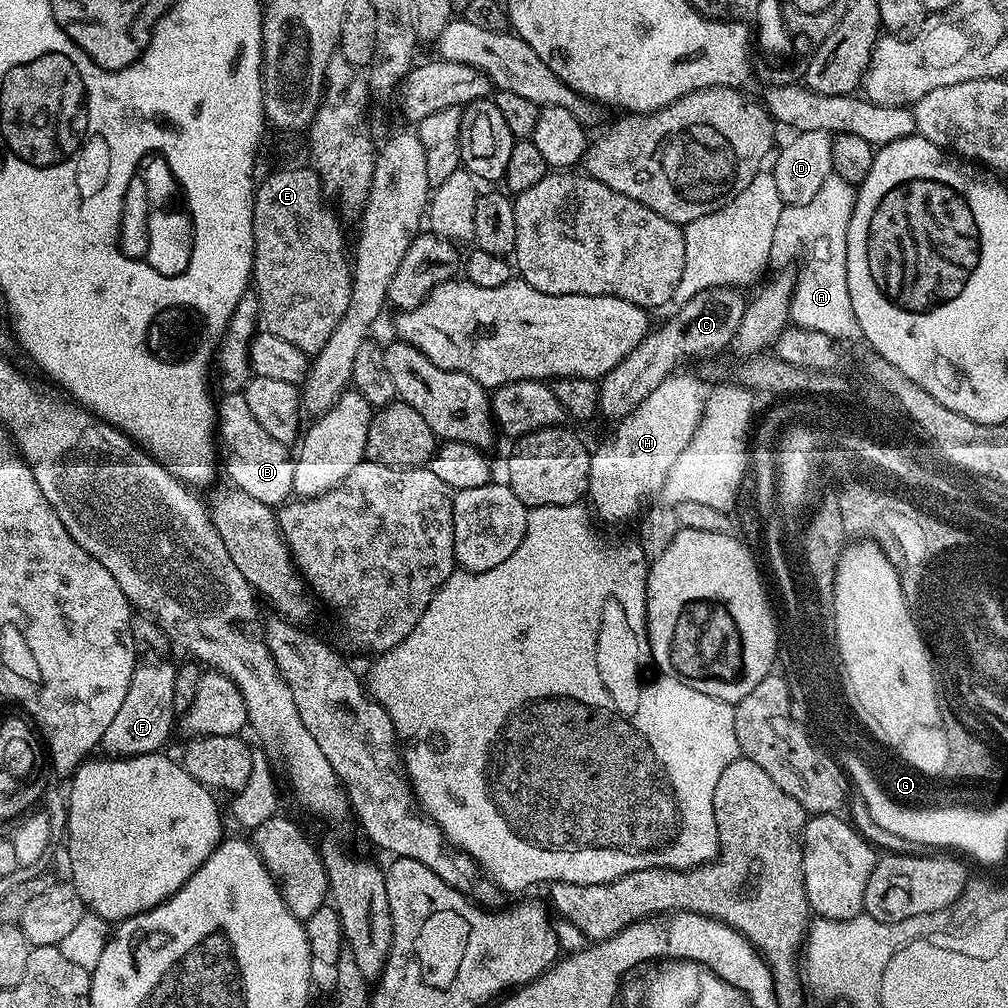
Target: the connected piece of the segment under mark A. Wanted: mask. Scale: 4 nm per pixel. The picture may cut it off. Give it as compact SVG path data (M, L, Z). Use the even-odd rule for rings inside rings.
M833 174L822 182L818 194L814 194L810 202L787 205L778 218L778 227L774 229L771 263L784 270L791 260L800 256L800 272L795 273L796 289L792 292L791 323L798 328L826 334L837 342L861 339L846 282L846 234L855 201L853 184Z

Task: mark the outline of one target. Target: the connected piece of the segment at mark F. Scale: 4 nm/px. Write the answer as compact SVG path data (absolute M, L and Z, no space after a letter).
M164 658L149 659L149 664L137 663L130 678L130 690L118 710L114 722L106 730L102 748L109 757L141 756L151 752L160 752L172 732L172 719L177 719L174 710L174 680L177 665L167 664Z

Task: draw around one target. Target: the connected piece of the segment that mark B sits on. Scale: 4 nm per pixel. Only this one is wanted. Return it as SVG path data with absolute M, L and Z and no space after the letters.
M229 392L218 400L218 456L222 461L222 472L229 476L238 490L258 498L258 502L280 506L293 495L294 466L296 465L289 445L270 438L266 430L250 414L249 403L243 392Z

